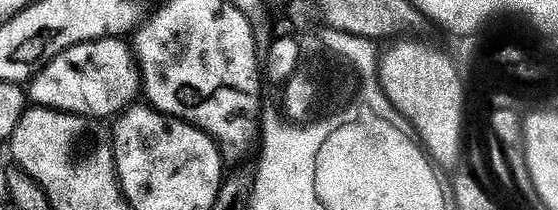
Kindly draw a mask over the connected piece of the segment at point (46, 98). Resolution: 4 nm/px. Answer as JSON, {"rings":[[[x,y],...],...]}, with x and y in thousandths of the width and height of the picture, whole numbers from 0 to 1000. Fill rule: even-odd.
{"rings":[[[120,233],[57,362],[52,462],[65,505],[108,519],[111,538],[206,567],[247,486],[242,476],[253,462],[258,424],[260,367],[242,252],[231,271],[127,271]]]}

